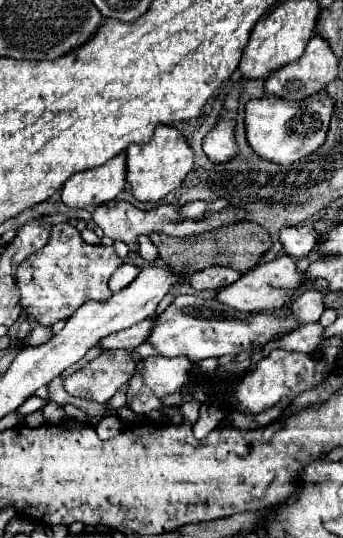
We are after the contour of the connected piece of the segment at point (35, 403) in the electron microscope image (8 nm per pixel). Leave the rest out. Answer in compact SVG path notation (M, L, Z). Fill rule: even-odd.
M31 396L31 398L28 398L16 411L25 417L28 414L43 408L45 405L45 399L37 396Z

